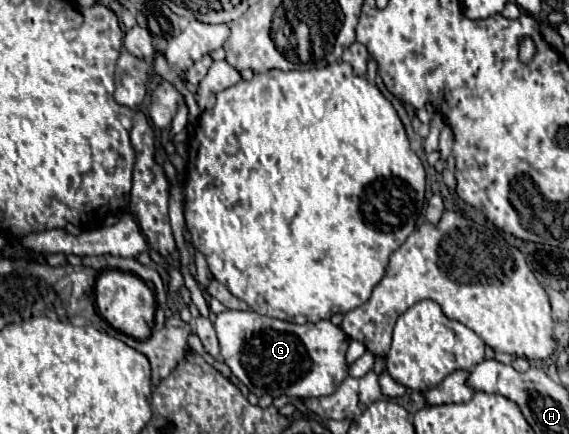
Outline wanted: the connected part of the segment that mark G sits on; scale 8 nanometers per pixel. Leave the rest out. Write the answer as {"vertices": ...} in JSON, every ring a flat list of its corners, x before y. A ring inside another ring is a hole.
{"vertices":[[226,309,216,315,214,327,218,333,220,355,224,363,258,397,324,397,332,395,348,375,348,365,344,357,350,341,344,331,330,321,296,325,258,315,254,311]]}

